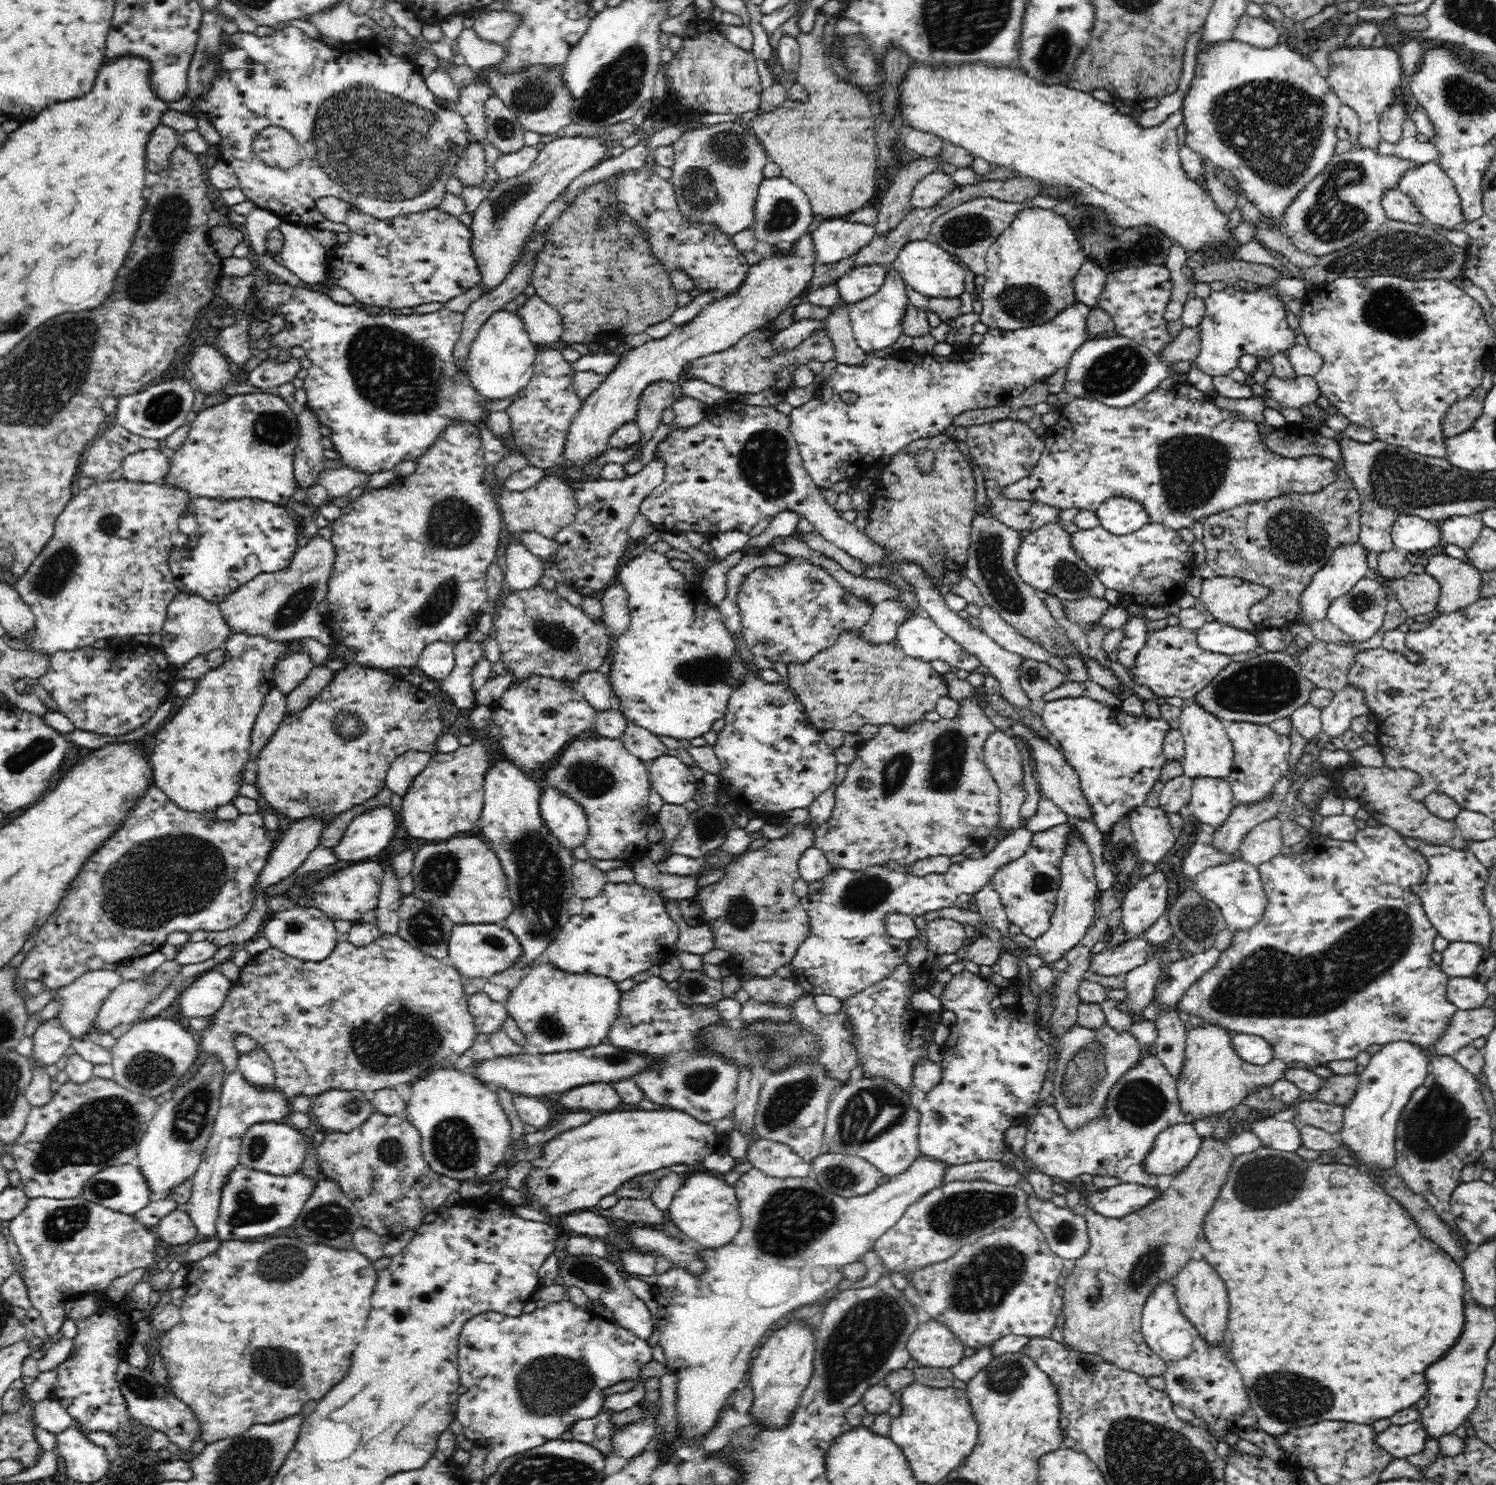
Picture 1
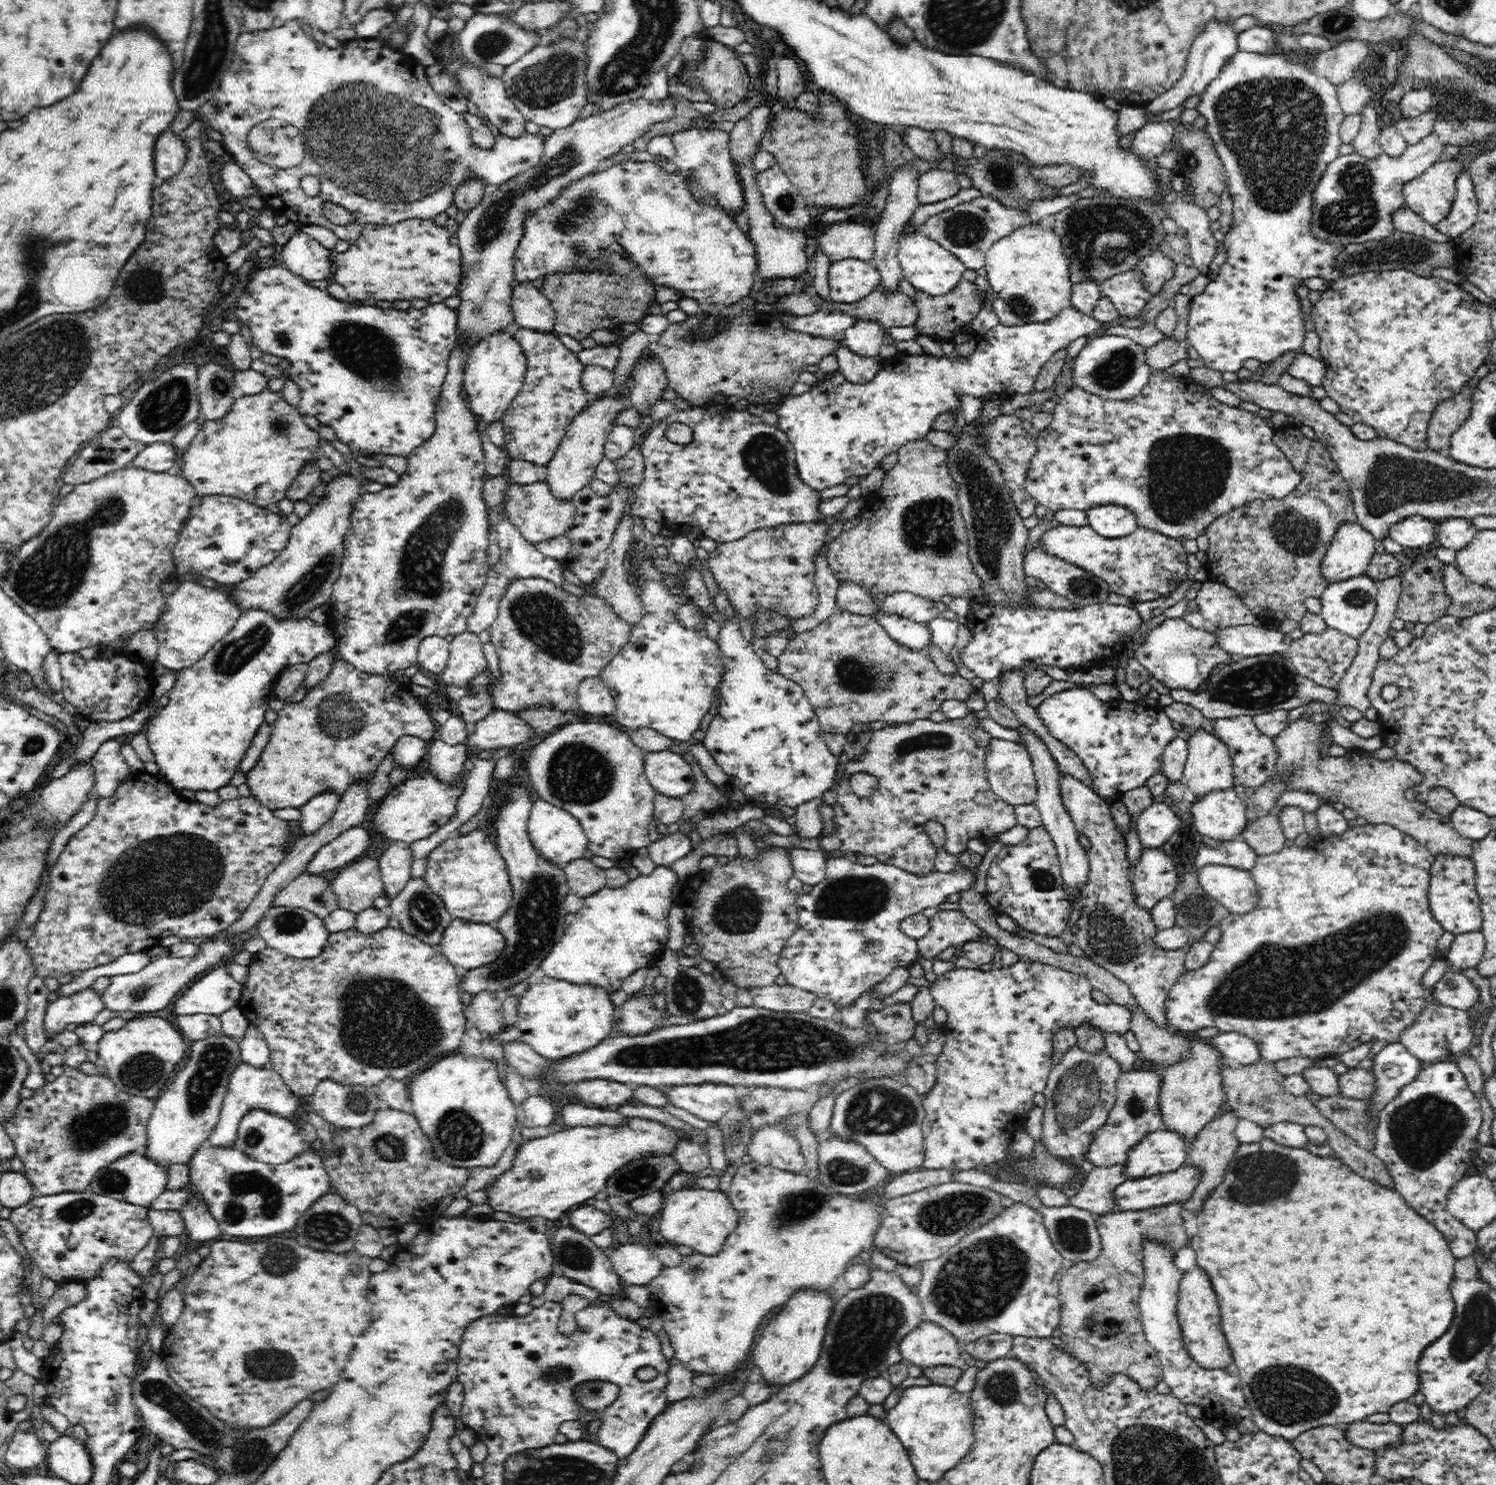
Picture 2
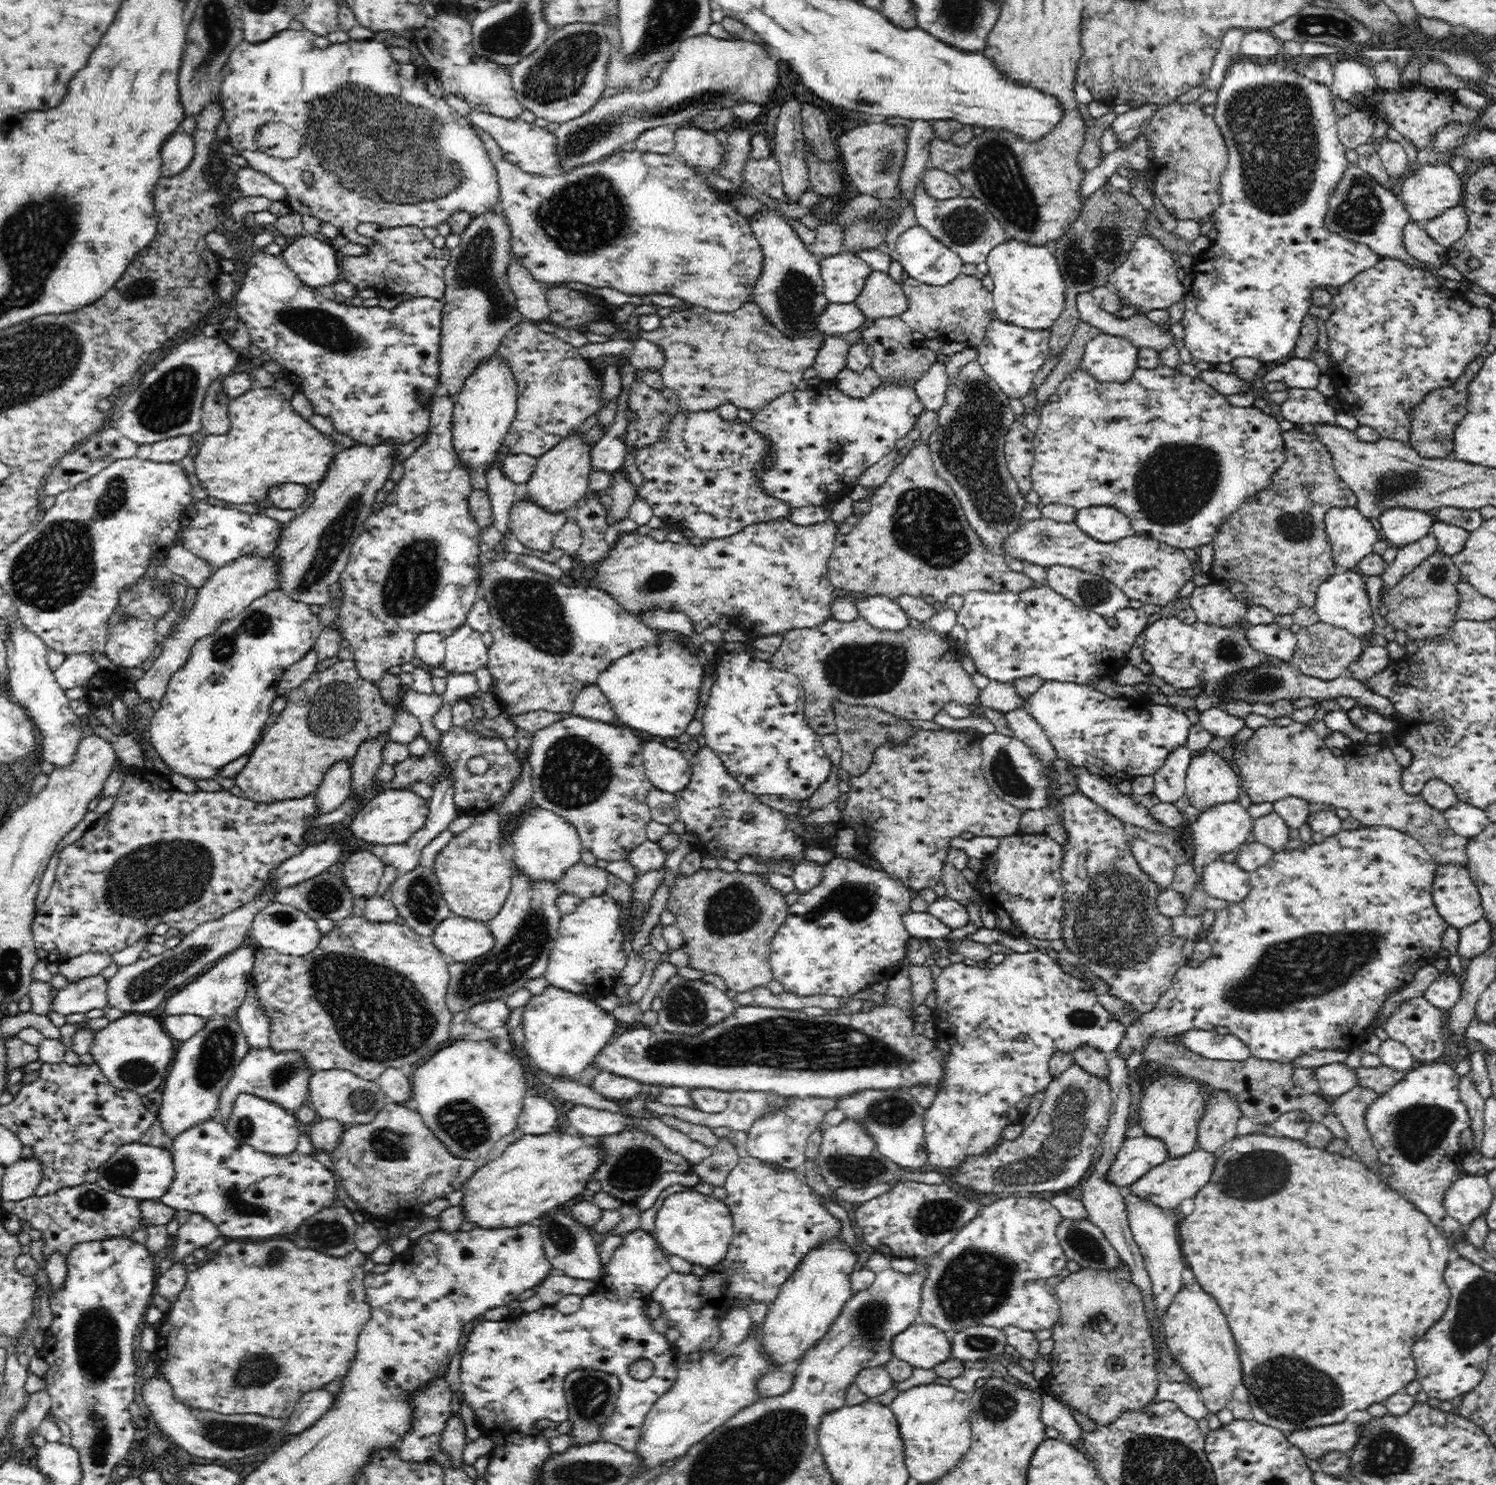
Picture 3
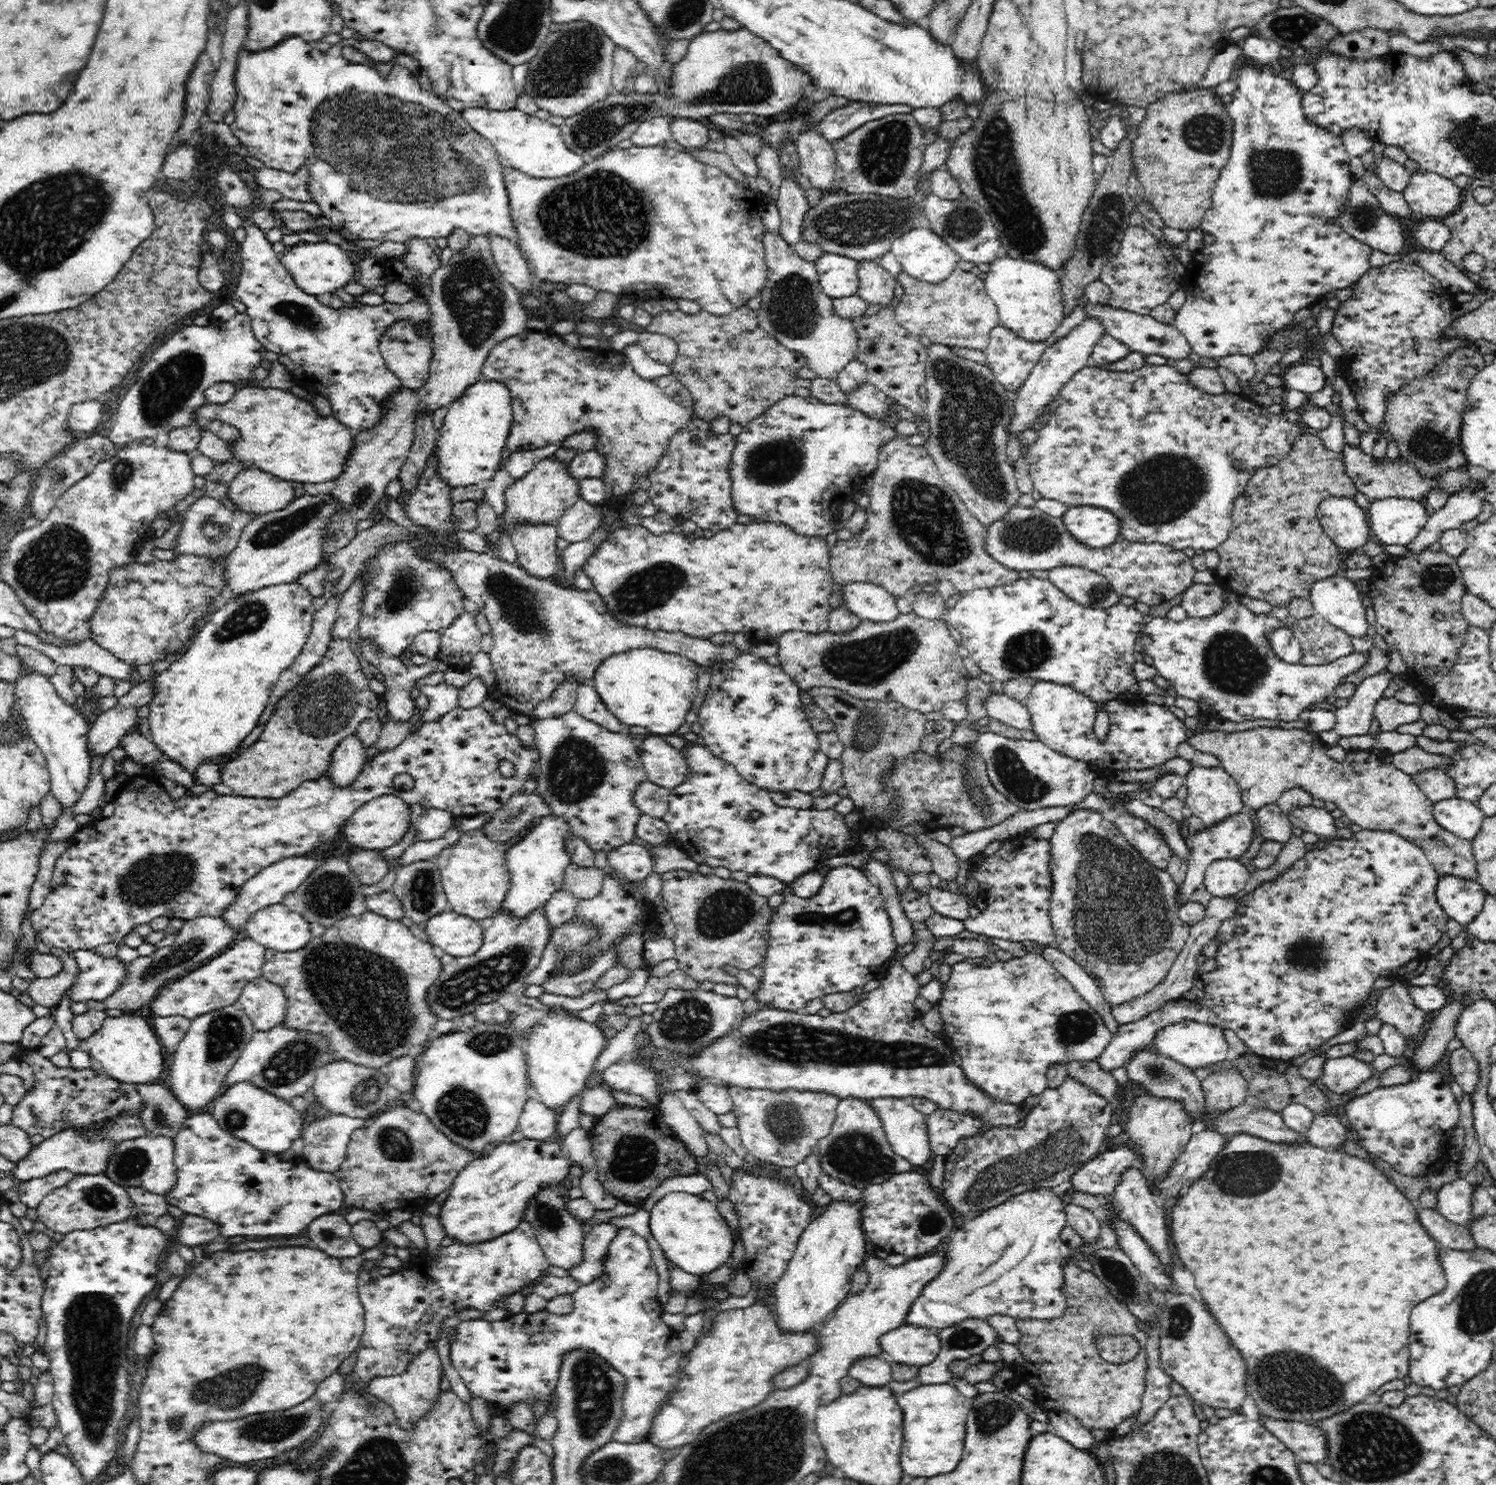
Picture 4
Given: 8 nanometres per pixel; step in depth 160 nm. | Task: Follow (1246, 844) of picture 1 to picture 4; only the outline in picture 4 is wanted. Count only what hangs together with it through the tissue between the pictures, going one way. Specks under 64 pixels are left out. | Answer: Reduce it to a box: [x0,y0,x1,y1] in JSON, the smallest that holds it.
[1256,803,1293,844]

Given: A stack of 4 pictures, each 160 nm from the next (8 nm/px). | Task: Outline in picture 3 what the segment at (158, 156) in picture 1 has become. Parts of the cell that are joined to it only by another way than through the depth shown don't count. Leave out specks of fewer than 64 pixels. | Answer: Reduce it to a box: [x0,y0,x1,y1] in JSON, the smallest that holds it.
[162,132,195,177]

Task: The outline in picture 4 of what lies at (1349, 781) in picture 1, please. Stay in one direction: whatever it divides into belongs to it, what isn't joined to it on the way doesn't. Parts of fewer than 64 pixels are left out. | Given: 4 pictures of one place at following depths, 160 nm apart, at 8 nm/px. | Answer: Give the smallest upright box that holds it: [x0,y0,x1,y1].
[1187,728,1477,880]

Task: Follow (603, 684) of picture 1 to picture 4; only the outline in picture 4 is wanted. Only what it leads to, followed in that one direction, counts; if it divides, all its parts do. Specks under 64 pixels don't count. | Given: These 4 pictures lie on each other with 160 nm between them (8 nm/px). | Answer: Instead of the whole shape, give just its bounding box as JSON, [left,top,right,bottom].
[573,683,624,734]

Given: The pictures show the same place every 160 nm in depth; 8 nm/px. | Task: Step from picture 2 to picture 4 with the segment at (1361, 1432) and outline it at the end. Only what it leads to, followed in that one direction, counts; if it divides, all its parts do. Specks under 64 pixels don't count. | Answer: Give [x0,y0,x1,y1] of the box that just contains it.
[1258,1416,1327,1465]

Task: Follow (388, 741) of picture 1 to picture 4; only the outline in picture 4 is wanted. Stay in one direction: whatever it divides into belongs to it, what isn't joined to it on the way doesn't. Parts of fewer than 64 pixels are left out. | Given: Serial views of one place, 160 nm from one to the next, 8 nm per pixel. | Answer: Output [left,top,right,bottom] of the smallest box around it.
[220,638,381,799]

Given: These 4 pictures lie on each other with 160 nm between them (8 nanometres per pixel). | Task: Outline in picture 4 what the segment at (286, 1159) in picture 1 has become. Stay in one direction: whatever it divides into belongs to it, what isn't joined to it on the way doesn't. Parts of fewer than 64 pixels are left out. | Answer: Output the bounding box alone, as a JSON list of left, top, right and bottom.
[212,1081,304,1155]

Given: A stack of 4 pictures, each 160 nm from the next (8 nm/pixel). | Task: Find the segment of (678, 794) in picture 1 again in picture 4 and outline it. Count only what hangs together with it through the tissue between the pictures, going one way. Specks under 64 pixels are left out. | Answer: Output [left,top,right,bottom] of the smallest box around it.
[638,736,689,790]

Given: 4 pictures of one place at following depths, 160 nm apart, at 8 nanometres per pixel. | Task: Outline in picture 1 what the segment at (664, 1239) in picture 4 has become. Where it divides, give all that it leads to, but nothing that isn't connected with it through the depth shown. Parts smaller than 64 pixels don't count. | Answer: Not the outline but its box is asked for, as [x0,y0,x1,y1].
[667,1170,742,1249]

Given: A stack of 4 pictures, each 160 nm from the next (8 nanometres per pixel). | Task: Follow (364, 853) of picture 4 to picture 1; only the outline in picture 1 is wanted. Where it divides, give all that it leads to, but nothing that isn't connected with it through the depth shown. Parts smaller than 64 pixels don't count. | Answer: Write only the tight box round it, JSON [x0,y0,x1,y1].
[308,860,384,921]

